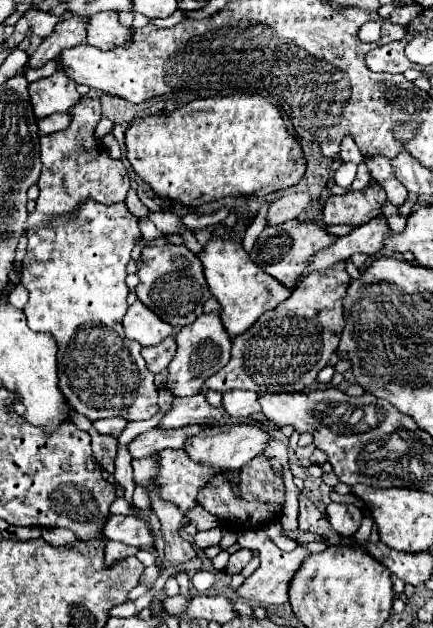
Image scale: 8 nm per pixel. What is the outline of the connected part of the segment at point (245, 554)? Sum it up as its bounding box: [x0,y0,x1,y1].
[226,549,252,575]

